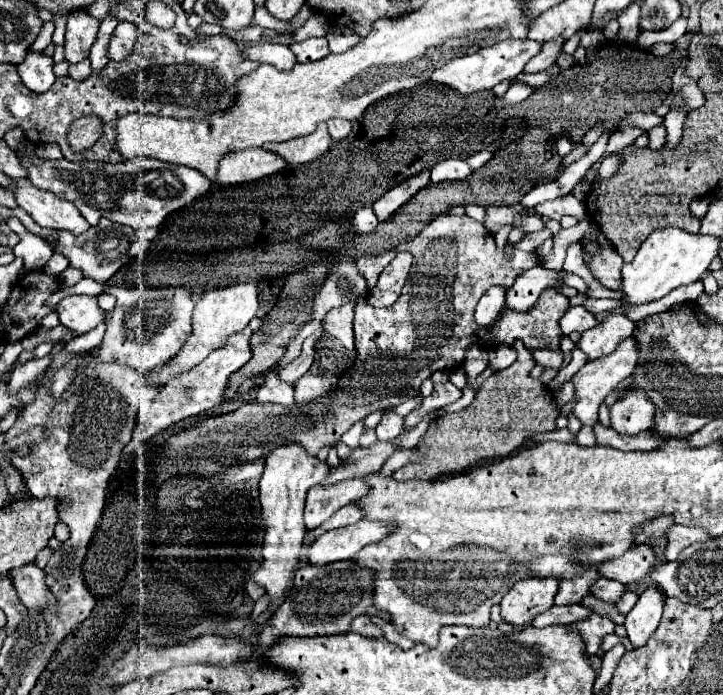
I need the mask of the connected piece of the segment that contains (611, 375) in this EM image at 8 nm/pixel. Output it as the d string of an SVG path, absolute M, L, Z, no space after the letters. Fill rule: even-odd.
M627 337L623 339L615 353L611 353L609 357L601 357L601 361L589 361L585 363L577 375L573 377L573 383L575 383L575 389L577 389L577 395L579 395L579 401L575 403L573 407L573 413L579 417L579 421L583 425L595 425L597 421L597 411L599 411L599 405L603 403L603 399L607 397L607 393L617 387L617 383L621 383L625 377L629 377L633 373L633 369L637 367L637 359L639 359L639 349L637 349L637 341L635 337Z

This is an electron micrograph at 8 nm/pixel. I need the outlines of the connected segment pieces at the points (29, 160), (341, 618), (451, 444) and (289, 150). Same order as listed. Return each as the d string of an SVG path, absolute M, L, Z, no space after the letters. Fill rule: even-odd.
M31 153L21 157L21 165L29 169L29 181L37 189L51 191L59 199L75 203L89 225L97 225L101 217L107 217L109 221L127 225L135 231L159 227L167 215L183 209L211 189L211 181L203 173L153 159L131 159L115 165L97 161L71 163L65 159L41 161Z
M351 561L329 563L323 567L313 567L313 565L299 567L295 573L293 589L289 591L285 601L273 611L273 615L265 623L265 629L259 633L259 651L265 651L283 635L301 635L301 637L311 635L311 637L315 637L315 635L333 635L333 633L349 631L351 621L373 603L373 577L375 577L373 571L365 571Z
M515 341L513 347L519 353L517 361L511 367L497 371L493 377L485 379L469 407L449 417L433 419L415 447L421 453L421 461L403 465L391 477L395 477L397 481L407 481L435 479L439 475L459 473L485 459L507 457L529 437L557 429L555 419L559 417L559 409L553 405L553 393L549 393L547 385L529 375L535 361L525 345L521 345L521 341ZM431 429L437 429L441 437L431 437Z
M321 123L315 131L315 135L303 135L303 137L295 137L291 141L281 143L281 155L291 163L291 165L299 165L299 163L309 163L317 157L321 157L331 145L329 133L327 133L327 125Z

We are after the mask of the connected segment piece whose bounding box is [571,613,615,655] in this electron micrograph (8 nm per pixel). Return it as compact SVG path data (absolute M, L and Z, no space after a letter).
M591 613L587 619L571 623L571 629L575 633L579 633L581 639L585 641L587 653L589 655L595 655L599 651L601 643L603 643L603 637L609 635L609 633L613 633L615 623L609 617L601 617L597 613Z

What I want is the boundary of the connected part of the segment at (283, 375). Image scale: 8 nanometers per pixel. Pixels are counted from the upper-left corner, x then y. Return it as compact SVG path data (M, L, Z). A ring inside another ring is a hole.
M317 329L317 333L313 333L311 337L307 337L305 339L305 343L303 343L303 351L301 351L301 355L295 359L295 361L291 361L289 365L285 365L277 375L279 375L279 379L283 381L283 383L289 383L289 385L293 385L309 367L311 367L311 363L313 363L313 347L315 347L315 341L317 341L317 337L321 337L321 329Z

